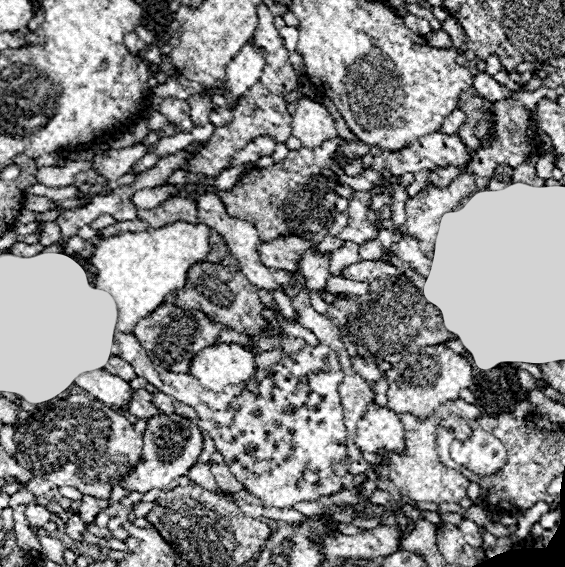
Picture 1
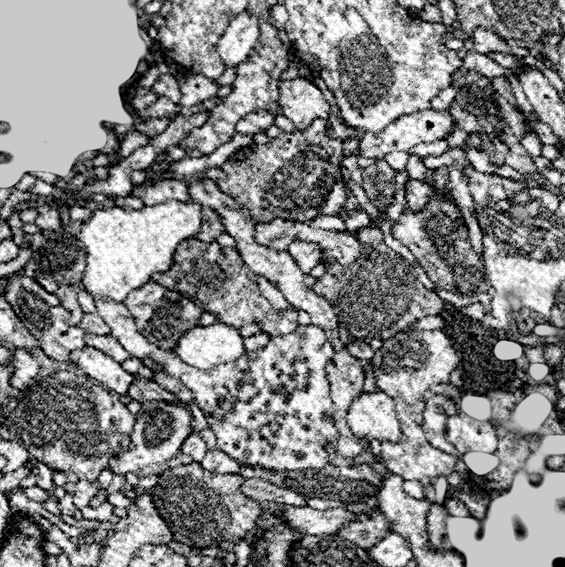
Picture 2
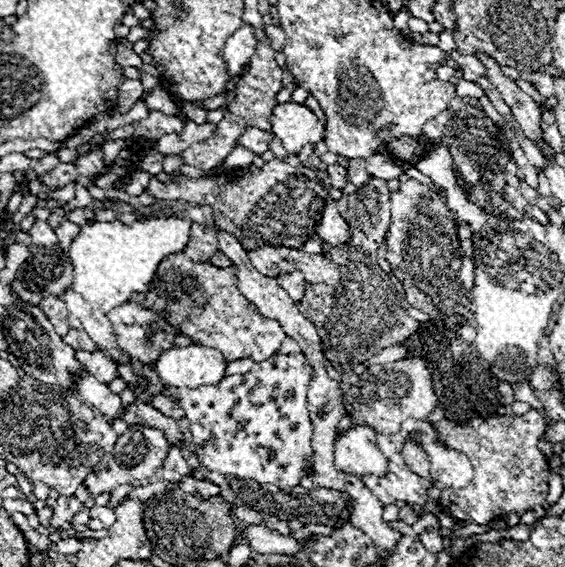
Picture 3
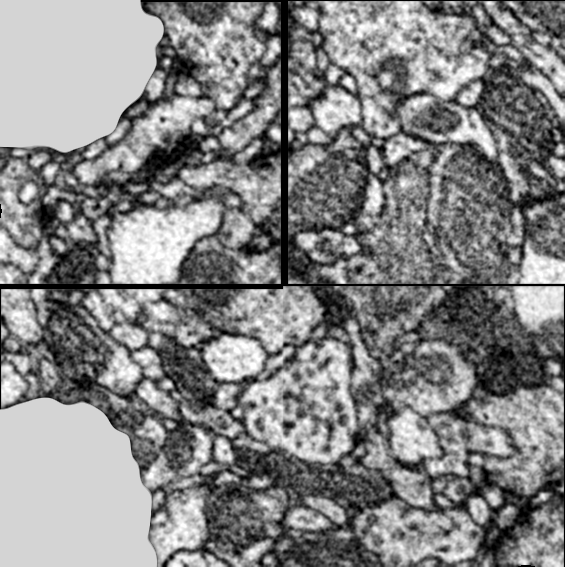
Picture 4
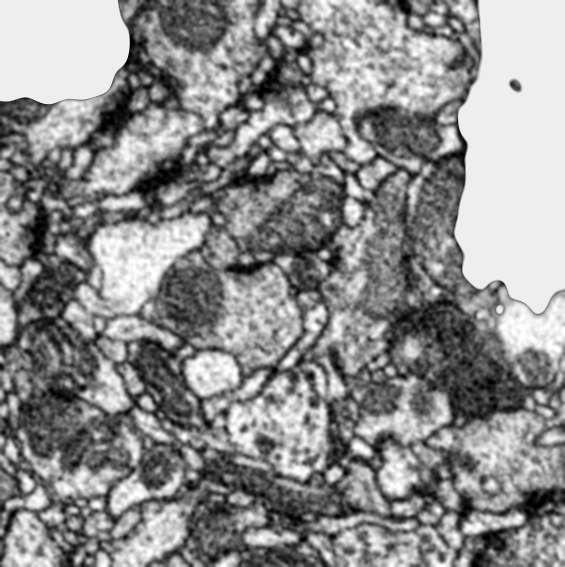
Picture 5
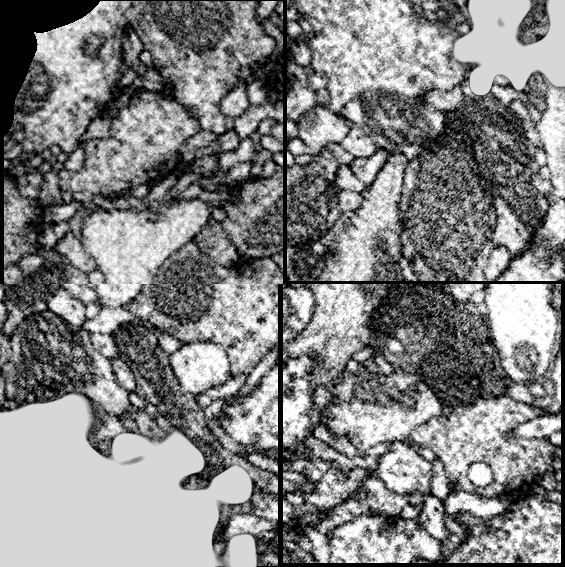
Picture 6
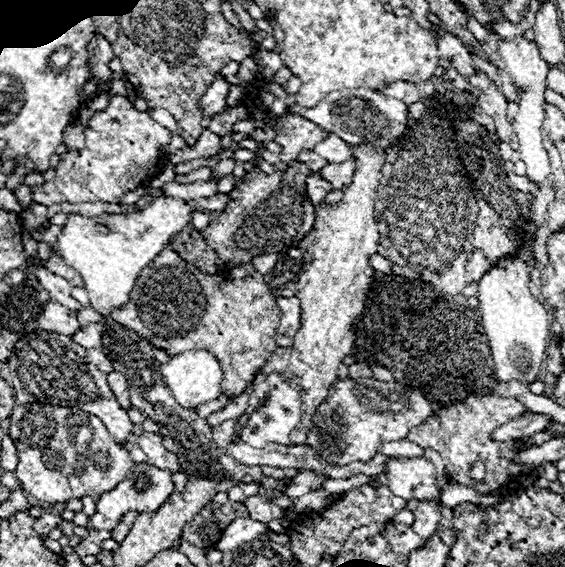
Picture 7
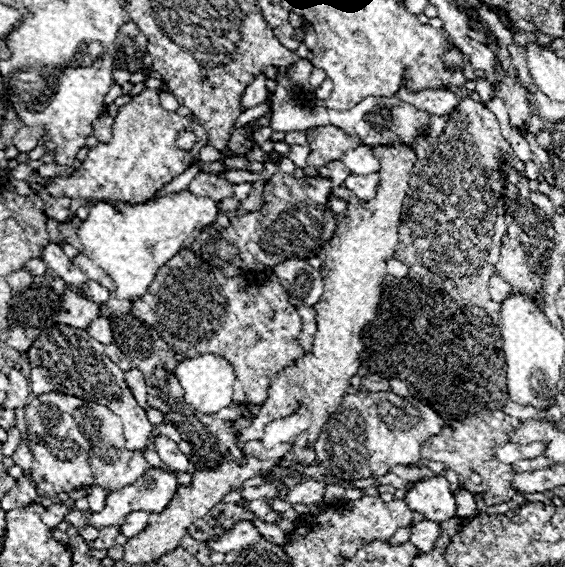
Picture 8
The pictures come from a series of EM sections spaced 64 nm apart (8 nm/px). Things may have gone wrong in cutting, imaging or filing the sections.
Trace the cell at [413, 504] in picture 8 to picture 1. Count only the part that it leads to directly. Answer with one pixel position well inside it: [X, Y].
[380, 430]

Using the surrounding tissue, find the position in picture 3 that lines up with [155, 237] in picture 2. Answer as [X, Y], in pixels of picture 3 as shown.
[143, 254]

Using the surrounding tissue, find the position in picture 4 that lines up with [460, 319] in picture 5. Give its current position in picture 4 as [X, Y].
[478, 297]

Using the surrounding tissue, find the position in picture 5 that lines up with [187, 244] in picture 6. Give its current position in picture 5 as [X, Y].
[190, 250]

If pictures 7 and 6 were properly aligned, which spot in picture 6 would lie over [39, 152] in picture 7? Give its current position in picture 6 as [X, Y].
[64, 139]

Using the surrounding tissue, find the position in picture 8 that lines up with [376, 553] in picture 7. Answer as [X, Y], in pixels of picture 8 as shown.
[382, 563]

